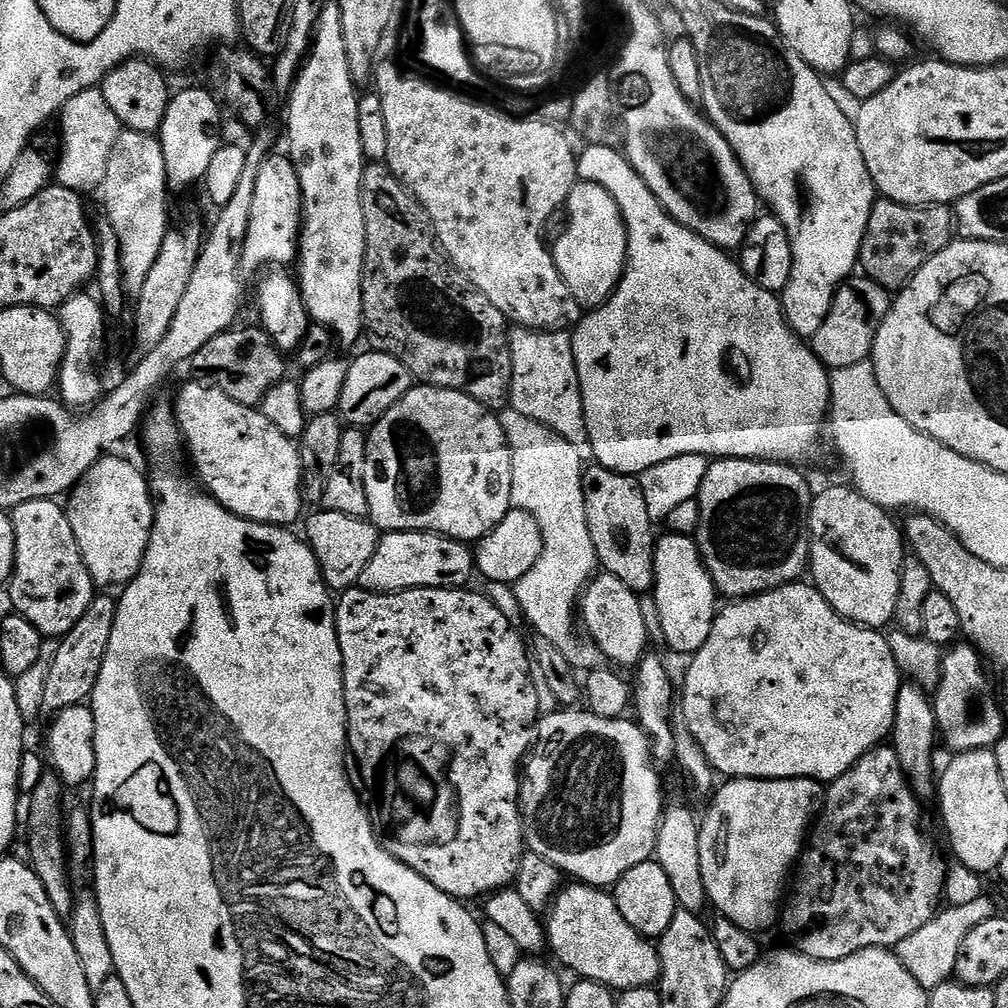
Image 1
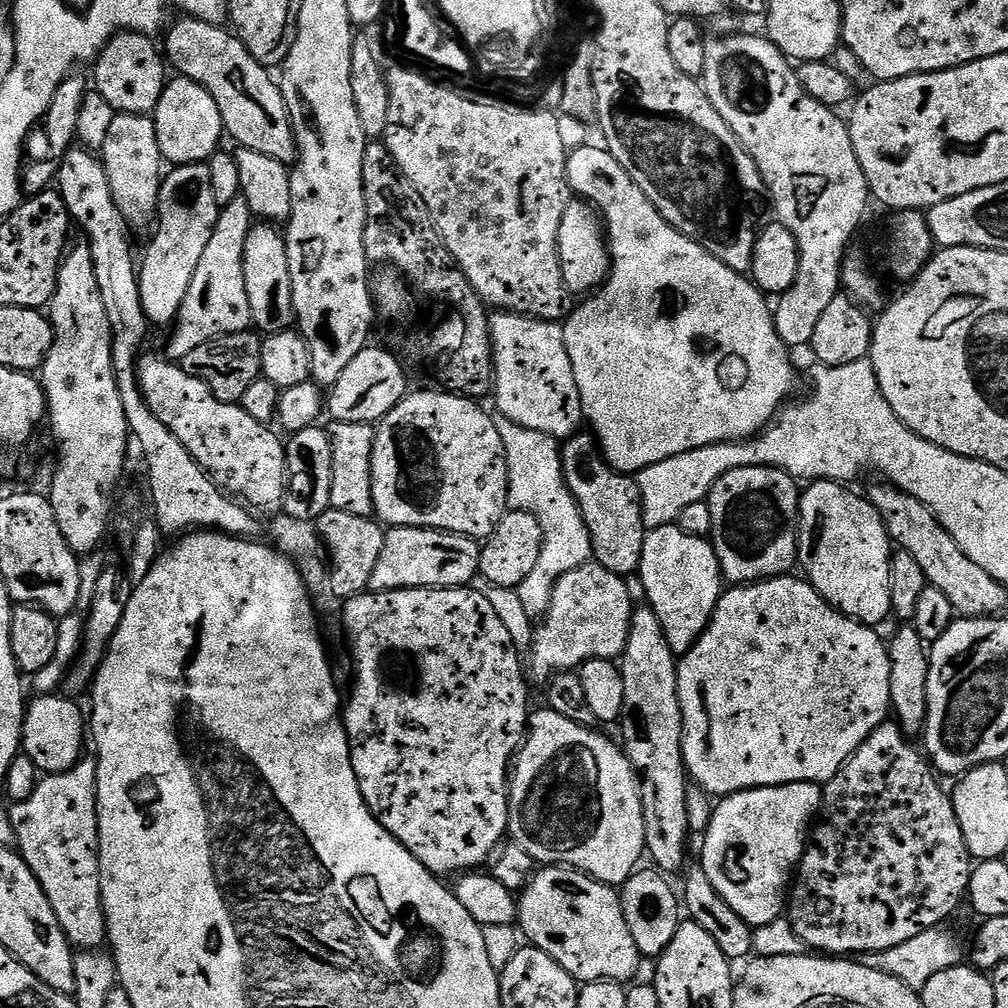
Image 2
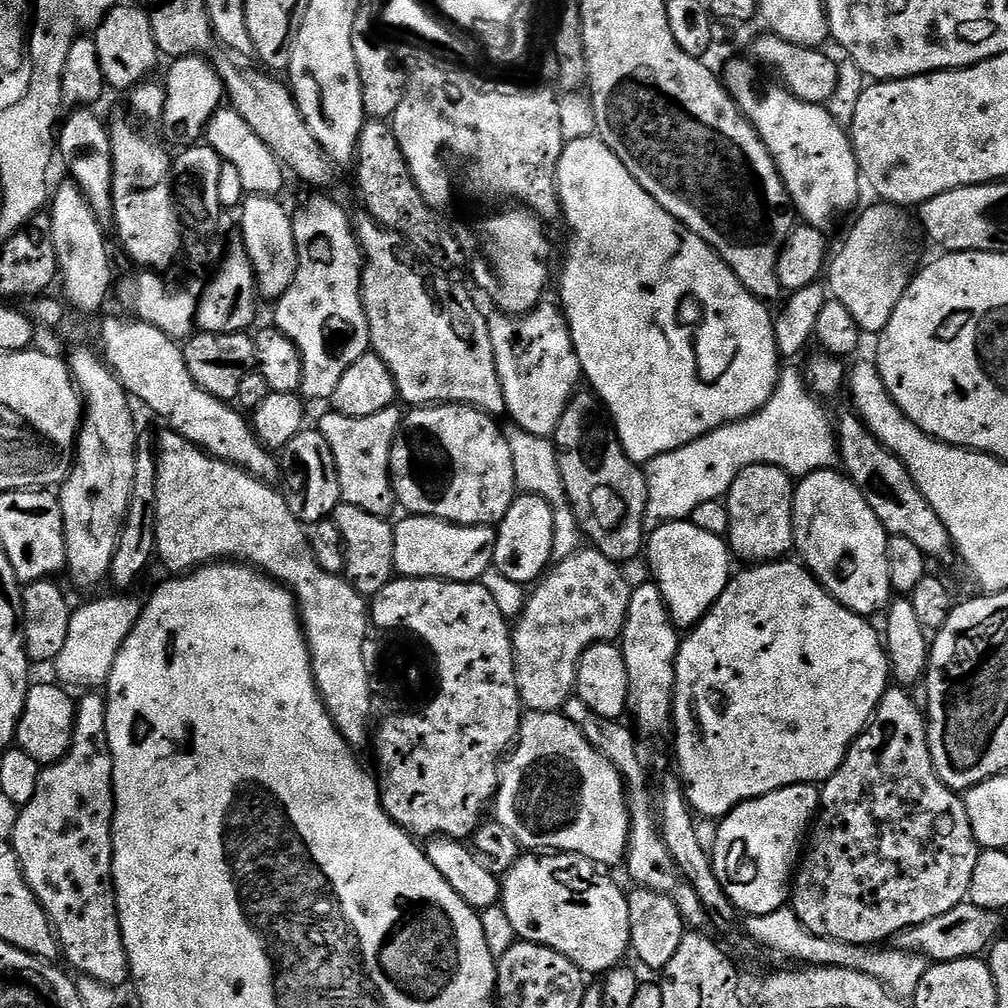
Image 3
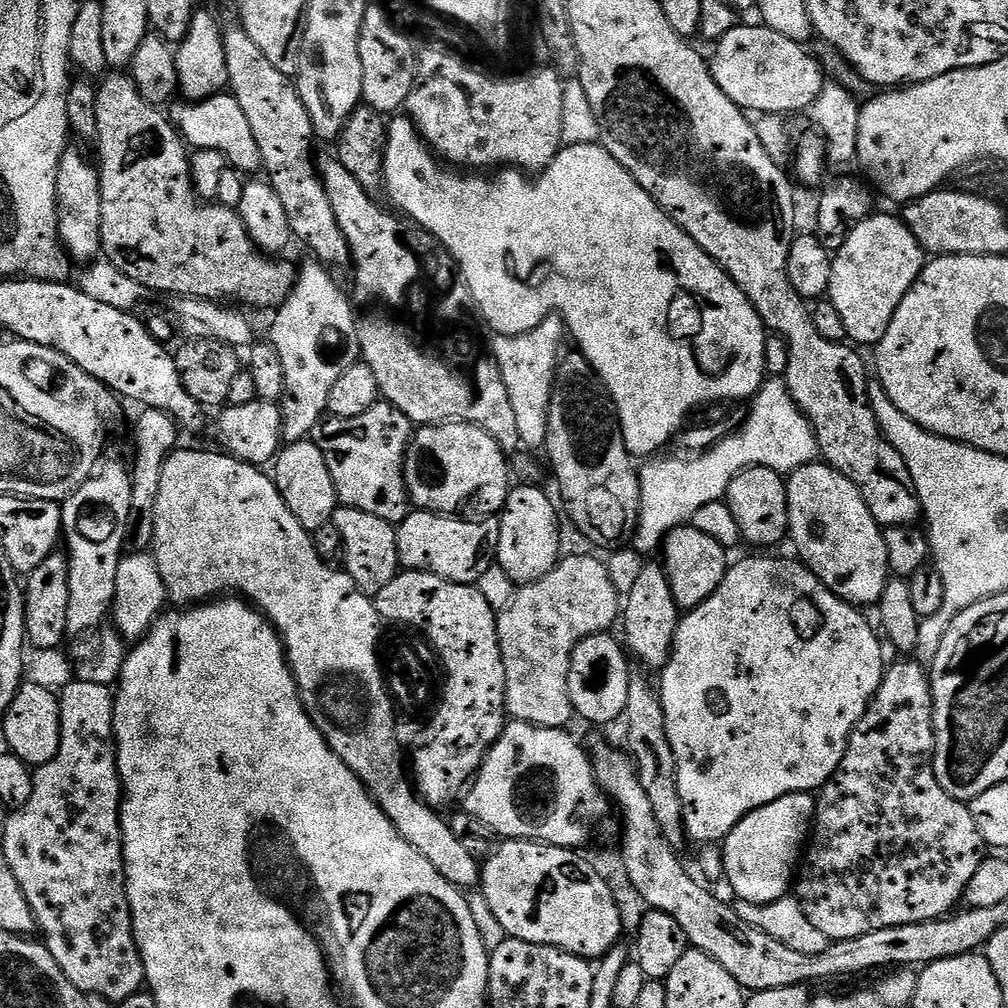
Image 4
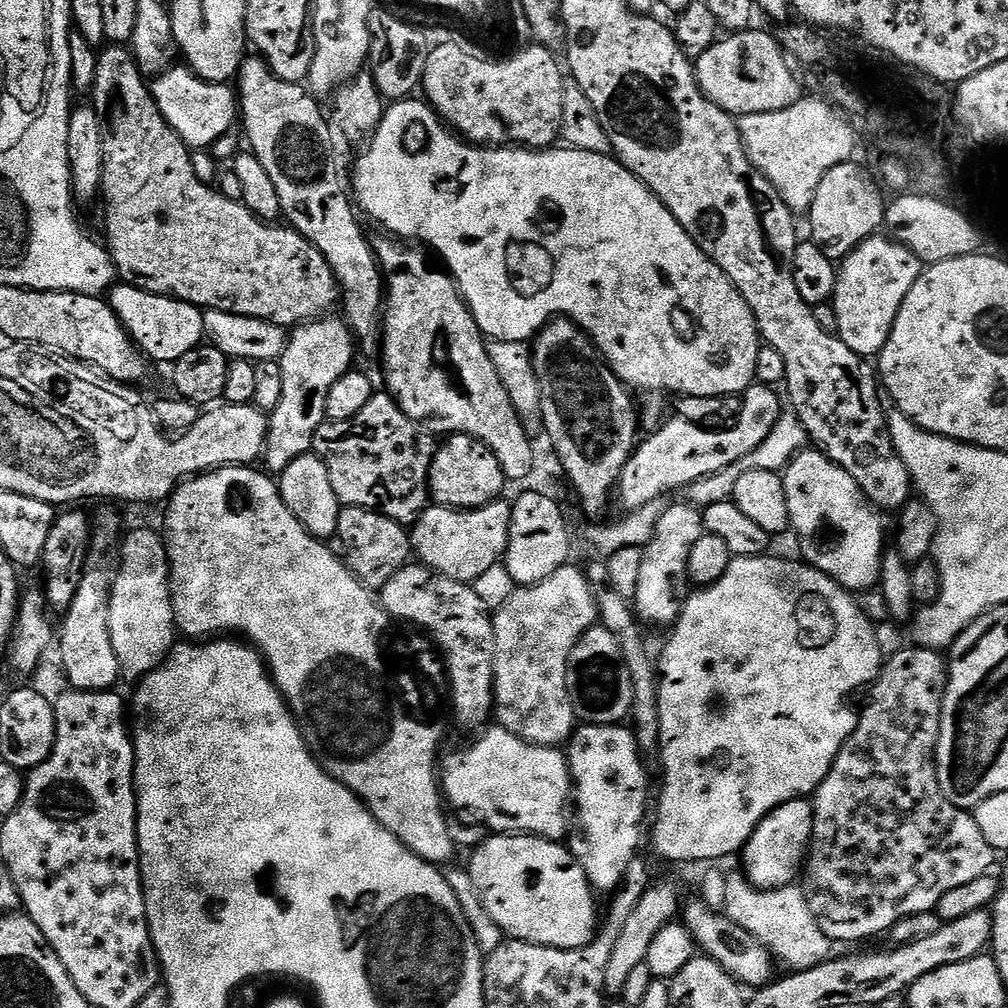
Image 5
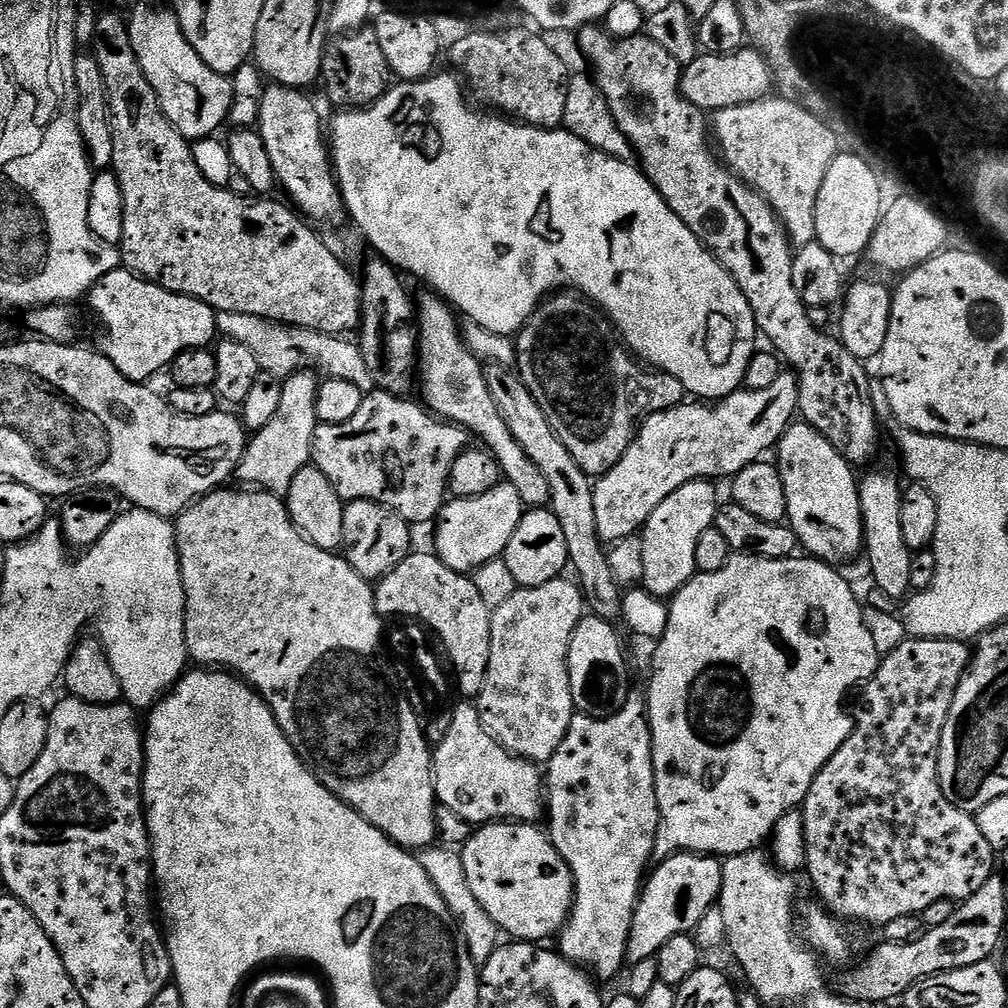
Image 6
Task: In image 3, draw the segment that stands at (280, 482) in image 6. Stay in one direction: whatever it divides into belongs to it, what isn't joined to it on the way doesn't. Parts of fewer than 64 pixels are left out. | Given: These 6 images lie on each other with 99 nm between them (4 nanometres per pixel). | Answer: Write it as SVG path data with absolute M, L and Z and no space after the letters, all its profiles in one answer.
M316 194L312 201L299 213L292 217L294 226L294 242L298 250L298 270L292 279L290 290L281 300L275 303L275 331L281 332L302 354L302 386L299 395L305 401L331 401L334 390L338 390L338 382L342 374L358 362L368 351L368 323L360 297L360 269L362 253L356 240L356 229L353 217L336 200L331 200L328 194Z

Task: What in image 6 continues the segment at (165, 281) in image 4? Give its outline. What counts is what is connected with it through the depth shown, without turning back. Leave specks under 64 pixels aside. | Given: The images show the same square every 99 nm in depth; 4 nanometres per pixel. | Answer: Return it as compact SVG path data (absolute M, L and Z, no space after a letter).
M101 11L97 18L97 30L94 34L93 42L90 45L90 55L98 62L99 69L102 70L102 79L106 84L106 102L108 103L108 113L110 114L110 122L112 123L112 137L114 138L114 158L112 159L111 171L116 172L116 184L120 187L120 244L118 243L118 251L123 267L129 272L133 272L135 276L140 276L144 280L151 280L154 284L161 284L168 292L175 292L178 296L189 296L194 298L197 304L205 304L210 306L216 313L218 312L233 312L234 314L254 314L263 320L275 320L278 324L287 324L293 328L309 328L312 332L324 332L333 338L340 338L343 332L355 333L360 326L360 283L357 277L352 277L348 273L348 268L343 259L334 254L330 254L330 250L325 246L324 239L319 232L309 221L301 218L287 203L279 204L276 200L268 200L272 198L245 198L243 196L236 196L229 192L227 187L219 184L212 184L202 174L202 170L198 170L198 162L194 162L194 154L192 153L192 144L185 140L184 136L178 129L171 124L166 118L166 114L162 110L162 106L158 102L158 94L154 94L154 86L150 86L150 82L146 78L146 74L142 70L142 66L138 62L138 54L134 54L134 46L130 42L130 34L128 33L128 25L125 17L119 16L116 12Z

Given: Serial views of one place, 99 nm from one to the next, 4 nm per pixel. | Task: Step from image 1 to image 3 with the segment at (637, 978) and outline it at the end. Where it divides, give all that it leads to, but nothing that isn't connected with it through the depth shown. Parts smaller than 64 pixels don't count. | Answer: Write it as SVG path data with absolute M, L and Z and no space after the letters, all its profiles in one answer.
M569 852L559 854L524 854L521 855L519 863L509 871L502 880L502 907L506 918L510 918L510 923L514 926L517 937L526 944L541 944L550 950L554 950L571 967L579 970L581 973L600 972L607 974L625 963L624 955L629 955L632 947L632 935L630 934L630 906L625 889L620 889L614 881L608 876L603 876L601 869L593 864L591 860L581 856L572 856Z

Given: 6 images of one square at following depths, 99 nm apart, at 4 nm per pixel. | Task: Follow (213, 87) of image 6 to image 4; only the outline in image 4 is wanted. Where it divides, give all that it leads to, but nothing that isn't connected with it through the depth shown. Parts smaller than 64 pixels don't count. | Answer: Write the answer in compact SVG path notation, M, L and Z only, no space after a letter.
M221 94L211 96L208 100L183 103L171 105L173 108L172 112L170 111L170 119L181 137L193 149L220 151L227 163L237 172L256 174L261 171L258 142L254 142L254 133L250 130L250 122L246 122L246 114L242 114L242 106L238 106L238 102L231 94Z

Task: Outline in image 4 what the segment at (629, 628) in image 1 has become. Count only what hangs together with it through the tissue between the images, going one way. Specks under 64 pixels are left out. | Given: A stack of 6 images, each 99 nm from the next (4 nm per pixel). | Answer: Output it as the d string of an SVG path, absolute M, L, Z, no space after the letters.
M565 555L559 564L550 570L538 582L517 587L512 604L499 609L496 618L498 642L502 650L502 666L506 670L506 698L504 707L512 720L521 720L543 728L567 729L574 720L570 694L568 693L568 675L570 658L578 646L591 636L609 631L612 623L622 616L622 592L608 571L608 565L596 556Z

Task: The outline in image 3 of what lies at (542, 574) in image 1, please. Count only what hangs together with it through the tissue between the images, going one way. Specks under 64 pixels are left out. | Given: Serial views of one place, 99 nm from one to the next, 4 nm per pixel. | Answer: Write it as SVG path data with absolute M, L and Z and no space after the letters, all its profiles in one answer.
M509 423L504 428L504 437L508 440L510 454L514 458L514 478L516 487L523 495L537 496L552 507L554 514L554 550L553 561L566 560L581 551L582 533L580 523L574 510L568 504L568 495L562 482L562 474L558 466L558 449L549 437L535 436L518 425Z

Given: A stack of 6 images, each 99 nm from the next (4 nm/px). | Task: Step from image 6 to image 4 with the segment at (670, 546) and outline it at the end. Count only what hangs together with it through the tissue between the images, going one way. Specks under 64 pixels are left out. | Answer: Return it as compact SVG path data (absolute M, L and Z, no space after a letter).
M652 562L645 563L634 586L626 589L626 599L622 604L623 639L626 641L627 651L635 659L637 656L645 664L641 665L648 670L663 670L668 665L668 659L672 657L672 644L676 641L676 627L682 619L682 609L672 593L672 583L667 571L660 564L659 566Z

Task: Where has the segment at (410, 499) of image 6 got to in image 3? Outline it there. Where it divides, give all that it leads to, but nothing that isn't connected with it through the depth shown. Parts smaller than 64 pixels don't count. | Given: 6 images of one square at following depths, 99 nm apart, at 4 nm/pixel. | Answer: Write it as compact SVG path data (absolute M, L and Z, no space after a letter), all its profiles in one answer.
M393 406L366 418L350 418L328 410L318 424L318 431L324 435L326 442L330 442L330 450L334 450L341 501L366 510L366 514L385 518L391 517L392 508L397 507L396 495L392 492L390 454L402 419L402 412L398 409Z

